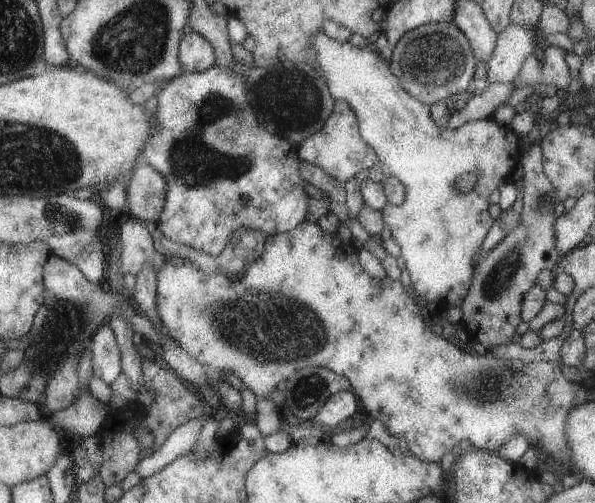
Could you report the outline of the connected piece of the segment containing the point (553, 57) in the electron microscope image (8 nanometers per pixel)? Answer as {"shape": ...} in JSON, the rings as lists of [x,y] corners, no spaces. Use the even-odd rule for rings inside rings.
{"shape":[[[549,46],[546,50],[546,60],[537,60],[532,53],[524,60],[519,75],[512,82],[514,90],[521,86],[543,87],[554,84],[556,88],[563,89],[572,82],[566,65],[566,51],[561,47]]]}

